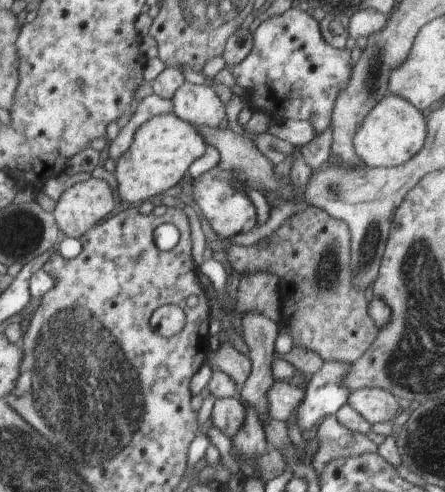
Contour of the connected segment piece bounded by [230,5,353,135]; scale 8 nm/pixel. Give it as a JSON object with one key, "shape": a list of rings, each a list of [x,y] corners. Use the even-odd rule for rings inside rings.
{"shape":[[[293,6],[284,14],[272,16],[264,20],[253,34],[253,48],[247,58],[230,72],[234,76],[233,83],[246,89],[248,105],[254,110],[269,113],[274,121],[300,120],[309,121],[315,126],[317,135],[322,133],[331,123],[331,111],[335,106],[338,94],[350,81],[353,68],[350,67],[351,52],[336,49],[328,44],[322,36],[322,28],[313,16],[304,13],[304,6]]]}

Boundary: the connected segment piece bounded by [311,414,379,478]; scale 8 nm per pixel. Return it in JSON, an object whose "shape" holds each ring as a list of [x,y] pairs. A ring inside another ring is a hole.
{"shape":[[[335,414],[324,418],[318,428],[320,446],[312,458],[312,466],[319,475],[329,461],[339,457],[352,457],[365,453],[377,453],[379,446],[367,435],[342,427]]]}

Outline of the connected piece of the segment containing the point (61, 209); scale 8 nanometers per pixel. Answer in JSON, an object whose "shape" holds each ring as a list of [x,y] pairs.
{"shape":[[[90,178],[86,182],[74,184],[72,188],[68,188],[54,208],[54,218],[58,223],[58,228],[66,234],[67,237],[80,239],[86,230],[91,230],[96,222],[100,222],[106,214],[110,214],[114,210],[114,194],[110,190],[110,186],[104,180],[98,178]]]}

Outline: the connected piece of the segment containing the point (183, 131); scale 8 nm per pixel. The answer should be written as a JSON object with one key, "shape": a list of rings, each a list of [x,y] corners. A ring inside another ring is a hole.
{"shape":[[[173,113],[159,115],[144,122],[133,135],[133,142],[116,160],[118,194],[126,204],[140,204],[152,196],[163,194],[176,186],[190,164],[206,150],[205,140],[194,125],[177,118]]]}

